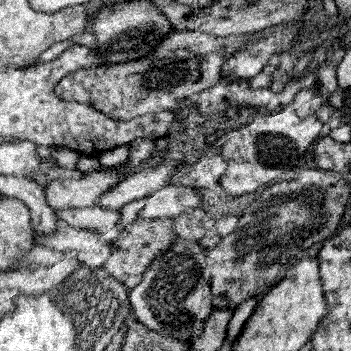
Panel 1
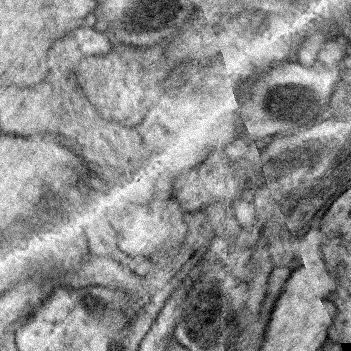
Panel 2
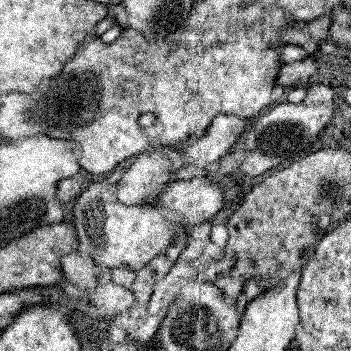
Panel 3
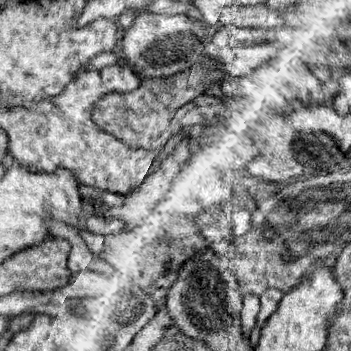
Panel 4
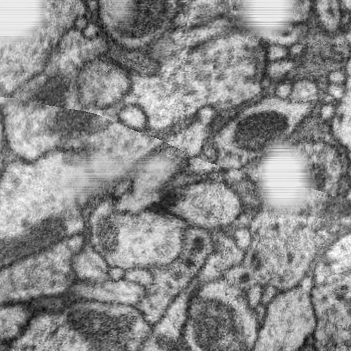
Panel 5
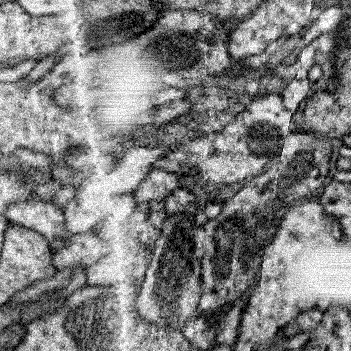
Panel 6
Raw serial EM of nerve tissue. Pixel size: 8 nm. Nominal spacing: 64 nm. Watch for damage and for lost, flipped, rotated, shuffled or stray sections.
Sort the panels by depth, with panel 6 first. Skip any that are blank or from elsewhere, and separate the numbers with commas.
6, 1, 4, 2, 5, 3

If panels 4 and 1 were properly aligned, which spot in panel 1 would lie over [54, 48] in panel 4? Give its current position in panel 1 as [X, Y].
[30, 25]

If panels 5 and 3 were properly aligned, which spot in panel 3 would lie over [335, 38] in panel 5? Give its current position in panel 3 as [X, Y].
[349, 34]

